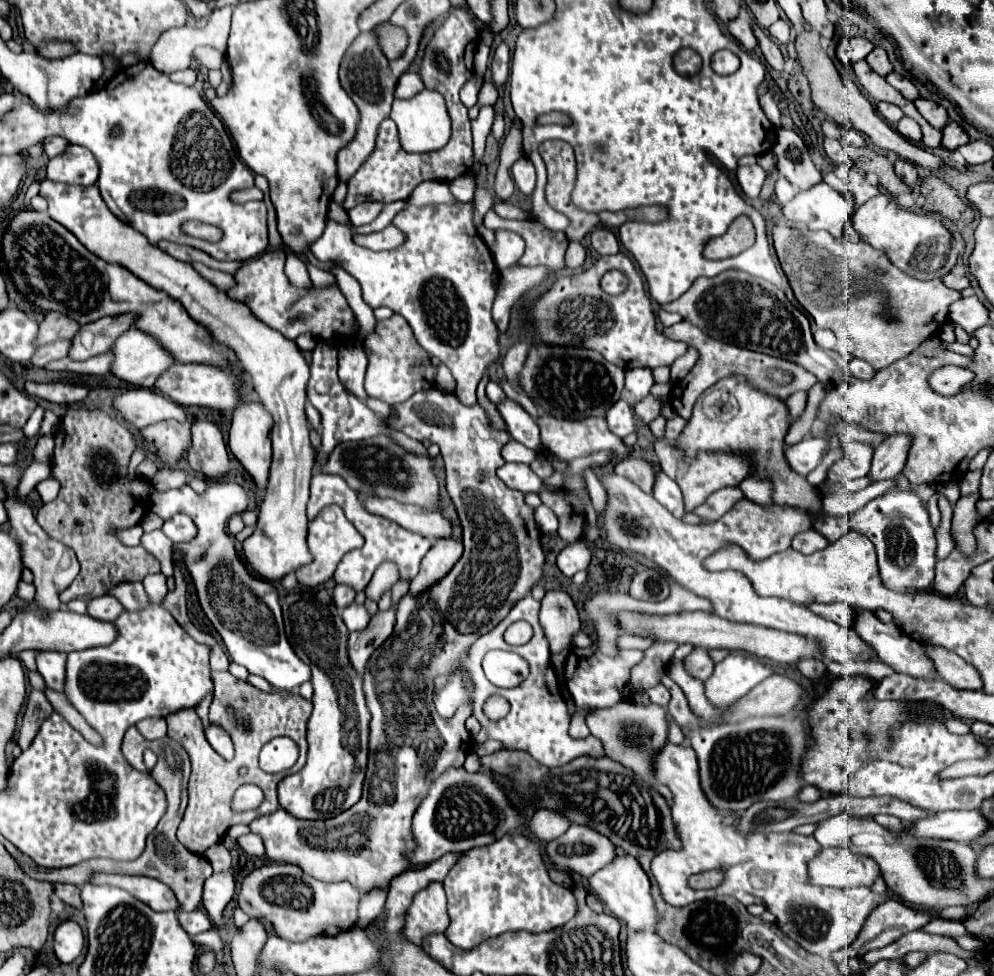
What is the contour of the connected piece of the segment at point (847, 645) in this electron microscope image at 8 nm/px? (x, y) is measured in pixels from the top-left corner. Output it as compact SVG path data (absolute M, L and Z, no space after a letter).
M605 468L599 474L599 480L607 492L607 504L603 512L599 512L599 526L603 538L611 546L623 552L643 556L645 560L663 568L683 588L715 602L717 616L731 622L749 622L749 624L759 624L759 626L815 638L821 642L825 660L847 664L847 662L873 658L873 650L855 634L853 628L843 628L831 620L825 620L813 614L807 606L791 604L789 600L781 600L781 598L763 598L753 590L751 582L741 572L731 572L731 574L711 572L703 566L703 560L707 556L731 544L743 548L743 552L753 562L761 562L779 550L787 550L791 546L795 532L807 530L817 520L817 516L787 506L763 508L745 498L739 500L739 504L735 504L733 510L729 510L723 518L695 526L695 524L685 524L683 520L675 520L675 516L671 516L671 512L653 498L653 494L643 492L629 478L615 474L611 468Z

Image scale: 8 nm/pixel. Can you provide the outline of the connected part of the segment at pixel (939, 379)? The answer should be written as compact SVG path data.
M941 366L927 378L927 382L931 388L935 388L935 392L943 396L953 396L955 392L959 394L969 382L973 382L973 378L975 374L969 368Z

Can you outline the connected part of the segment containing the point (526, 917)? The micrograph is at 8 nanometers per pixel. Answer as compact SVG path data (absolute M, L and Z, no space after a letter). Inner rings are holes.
M521 832L503 836L503 840L491 844L491 846L473 848L469 852L465 852L449 870L447 878L443 880L443 888L447 894L447 910L449 910L449 918L451 918L451 924L445 932L445 936L457 948L463 950L474 948L484 940L500 936L509 930L527 930L527 932L553 930L553 928L567 924L579 912L573 890L563 888L549 878L539 844Z

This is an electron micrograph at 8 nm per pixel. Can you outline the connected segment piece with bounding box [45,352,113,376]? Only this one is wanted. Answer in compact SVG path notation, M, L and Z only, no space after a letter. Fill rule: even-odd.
M105 352L101 356L93 356L89 360L77 362L77 360L69 360L69 358L61 358L61 360L53 360L49 362L45 368L47 370L69 370L69 372L77 372L77 374L95 374L95 376L103 376L111 370L113 364L113 352Z

